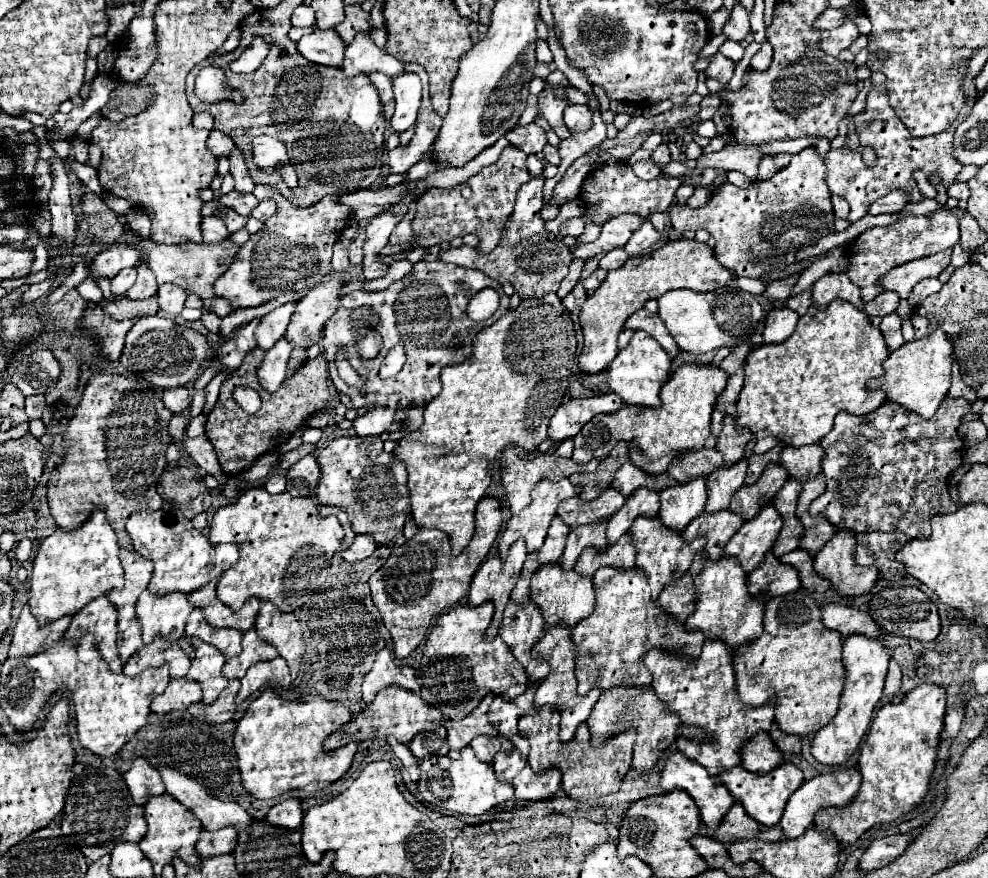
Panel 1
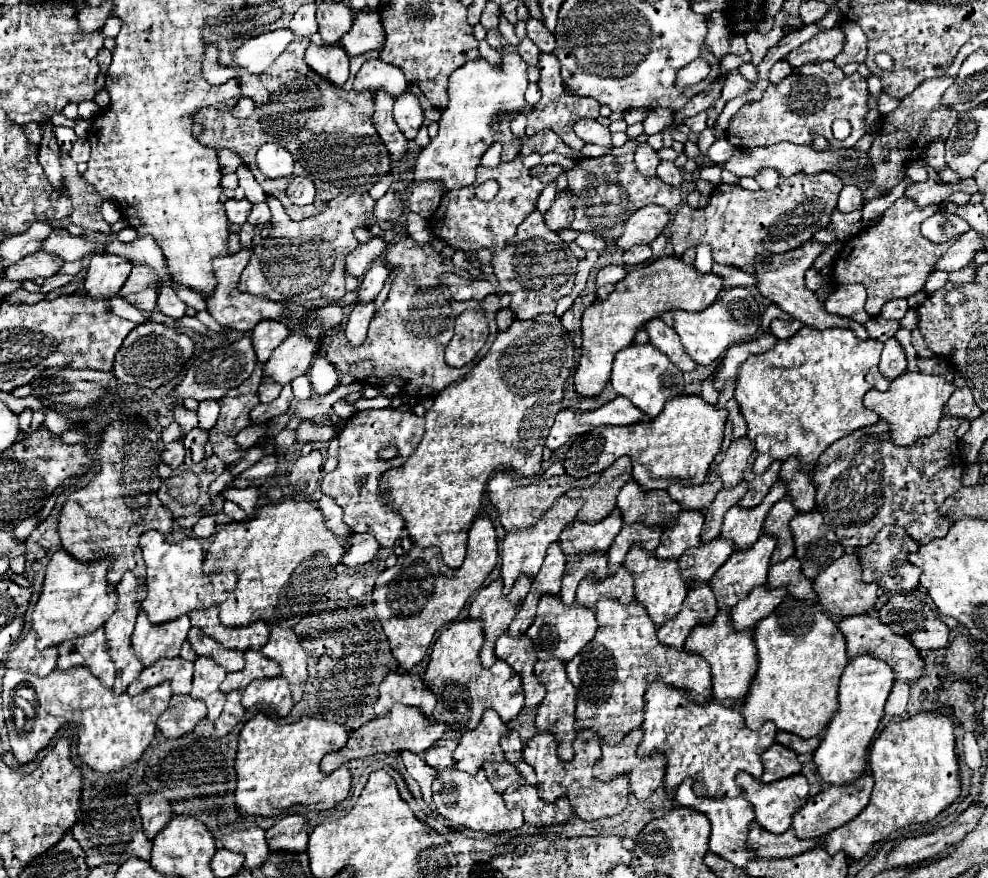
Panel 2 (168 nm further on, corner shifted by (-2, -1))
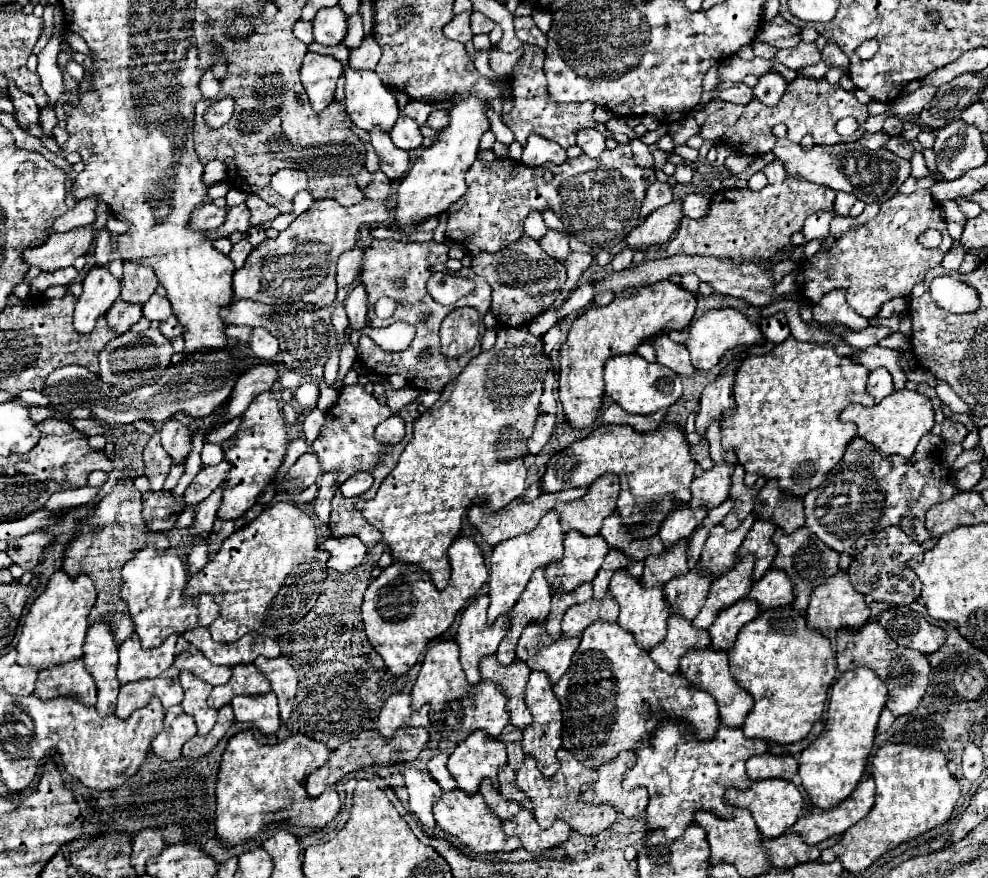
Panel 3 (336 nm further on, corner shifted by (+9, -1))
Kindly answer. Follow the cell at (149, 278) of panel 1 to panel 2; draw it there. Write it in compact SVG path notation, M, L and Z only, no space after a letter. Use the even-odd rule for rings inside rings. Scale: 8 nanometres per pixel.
M147 289L143 293L137 293L137 295L129 295L127 301L131 305L135 305L137 309L141 311L153 311L155 305L157 305L157 291L155 289Z

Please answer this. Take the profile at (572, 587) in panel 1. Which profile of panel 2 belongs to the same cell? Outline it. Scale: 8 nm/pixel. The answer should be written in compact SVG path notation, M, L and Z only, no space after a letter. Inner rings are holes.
M543 595L537 607L535 623L529 627L527 637L531 637L535 653L541 661L561 659L563 663L567 663L595 637L595 631L597 631L597 619L595 619L593 609L577 607L577 605L571 605L567 609L559 597Z

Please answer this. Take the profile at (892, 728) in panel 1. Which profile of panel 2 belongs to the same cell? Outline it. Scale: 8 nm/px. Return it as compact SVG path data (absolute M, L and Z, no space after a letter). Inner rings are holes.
M919 713L907 721L889 723L871 747L869 765L875 779L871 801L859 817L825 837L829 855L845 851L851 859L863 859L875 843L887 839L893 831L935 819L961 793L953 725L939 713Z

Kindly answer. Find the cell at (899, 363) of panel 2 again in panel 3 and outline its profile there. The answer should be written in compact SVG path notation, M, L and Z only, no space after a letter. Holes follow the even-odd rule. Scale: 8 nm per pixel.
M878 367L874 371L870 371L870 379L868 379L868 393L872 393L872 397L876 401L884 399L884 395L890 395L894 391L894 381L888 369Z

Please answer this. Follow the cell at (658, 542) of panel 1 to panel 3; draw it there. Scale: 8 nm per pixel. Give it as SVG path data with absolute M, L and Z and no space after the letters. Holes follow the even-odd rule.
M620 569L614 573L612 581L610 581L610 593L616 597L618 605L620 605L620 617L618 617L618 623L634 633L636 641L644 647L644 649L650 649L654 647L656 643L660 643L666 635L666 621L670 617L670 607L664 599L664 589L660 585L656 587L644 587L640 579L634 579L626 569Z

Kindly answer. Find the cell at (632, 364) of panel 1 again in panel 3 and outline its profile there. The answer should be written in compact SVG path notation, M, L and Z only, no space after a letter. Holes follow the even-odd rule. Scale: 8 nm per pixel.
M636 353L608 359L604 365L604 383L606 393L612 397L612 401L616 401L624 411L634 415L656 413L662 407L670 407L682 395L682 381L674 371L660 363L650 363Z

